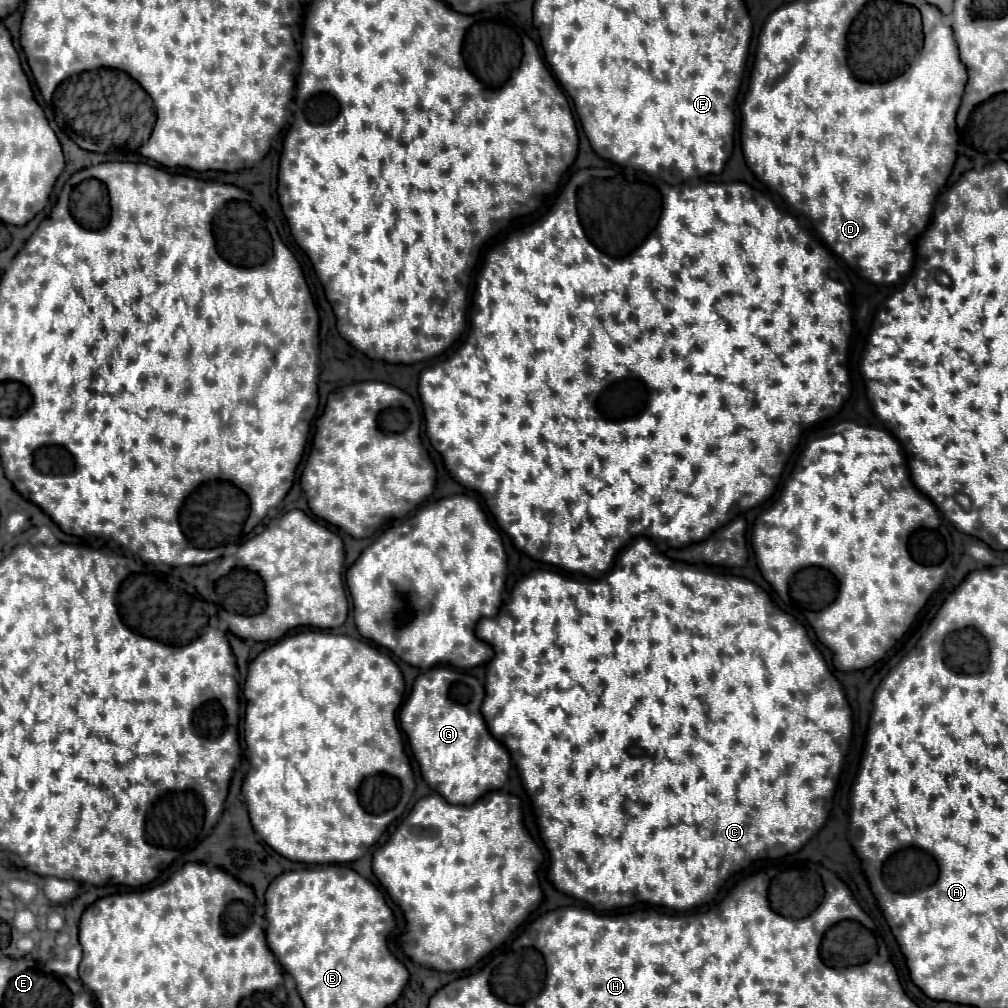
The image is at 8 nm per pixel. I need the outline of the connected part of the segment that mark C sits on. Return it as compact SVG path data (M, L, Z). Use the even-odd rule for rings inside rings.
M645 537L623 549L615 563L617 567L605 577L591 581L575 581L573 575L567 573L534 571L518 582L497 617L479 621L479 639L495 649L487 667L487 695L481 713L491 735L509 749L523 777L543 843L549 851L549 879L559 891L585 901L593 909L653 903L687 911L711 903L723 881L731 873L749 867L755 859L795 853L795 849L801 849L803 841L823 825L823 805L835 789L843 763L841 741L851 739L851 707L837 677L829 671L821 651L807 635L805 625L773 605L769 593L759 585L733 575L721 577L685 561L677 561L675 565L673 559L657 553Z

